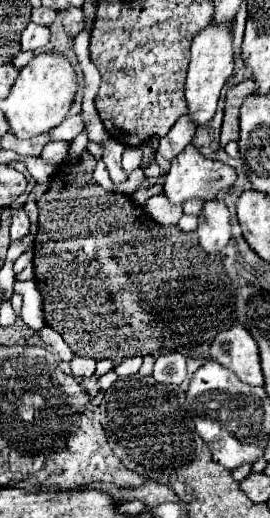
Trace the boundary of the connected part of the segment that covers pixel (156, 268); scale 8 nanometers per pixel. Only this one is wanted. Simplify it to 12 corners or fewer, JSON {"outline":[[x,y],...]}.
{"outline":[[34,240],[44,320],[76,356],[184,354],[236,324],[222,254]]}

